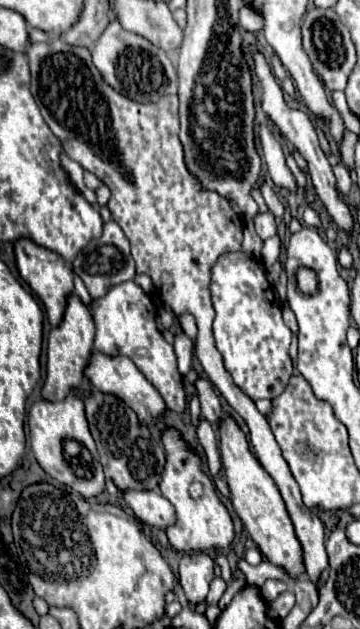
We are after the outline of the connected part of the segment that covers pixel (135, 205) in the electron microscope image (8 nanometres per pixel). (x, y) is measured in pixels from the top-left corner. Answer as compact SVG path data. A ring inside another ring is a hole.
M52 36L48 42L30 44L26 56L32 72L32 96L44 122L60 140L64 152L110 188L112 196L108 208L112 220L120 224L130 240L136 272L152 278L164 306L172 310L174 316L192 314L196 318L198 336L194 340L194 354L210 382L248 424L254 454L272 476L286 502L296 538L302 544L306 574L312 584L318 586L322 570L328 568L324 524L304 506L298 484L272 436L268 420L258 412L256 404L240 392L232 376L228 376L224 358L214 346L214 308L208 290L210 270L220 254L240 250L242 218L222 196L202 190L196 178L188 172L182 144L178 140L178 96L162 96L156 104L128 100L104 82L100 70L92 64L88 48L72 48L70 44L64 44L60 36Z

